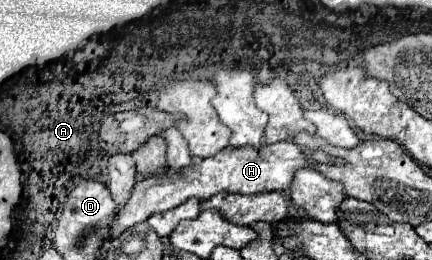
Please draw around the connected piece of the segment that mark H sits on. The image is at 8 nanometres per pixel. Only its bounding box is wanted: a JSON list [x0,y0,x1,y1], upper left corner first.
[108,141,306,237]

